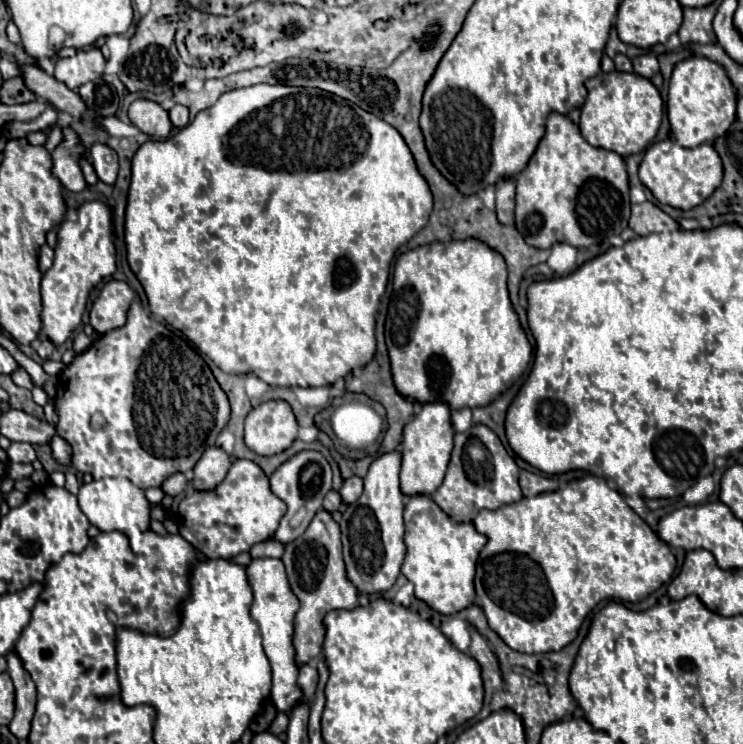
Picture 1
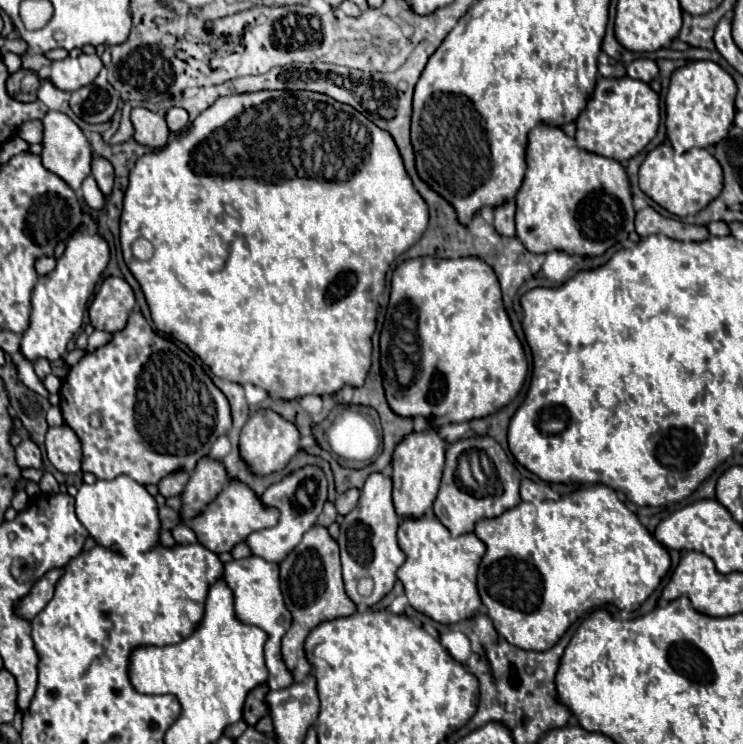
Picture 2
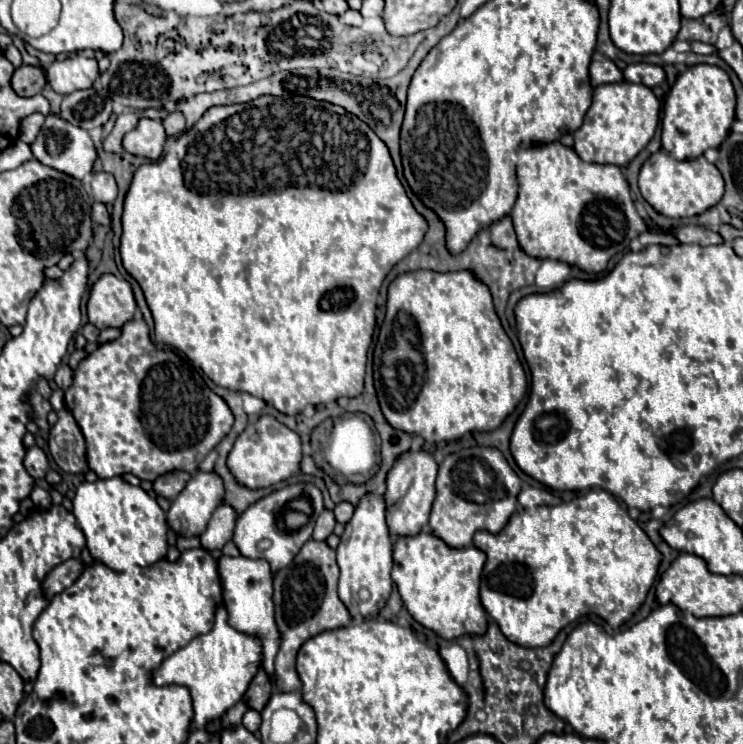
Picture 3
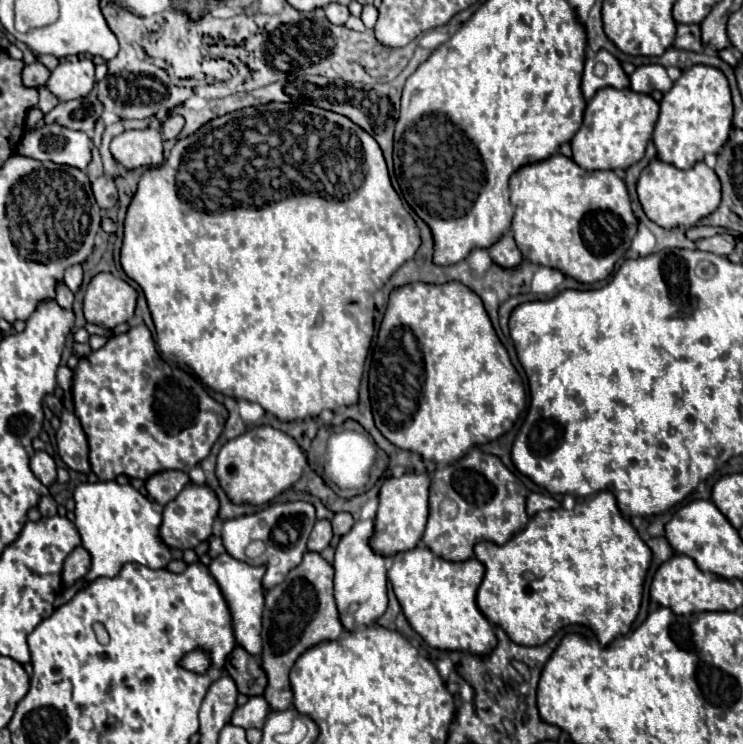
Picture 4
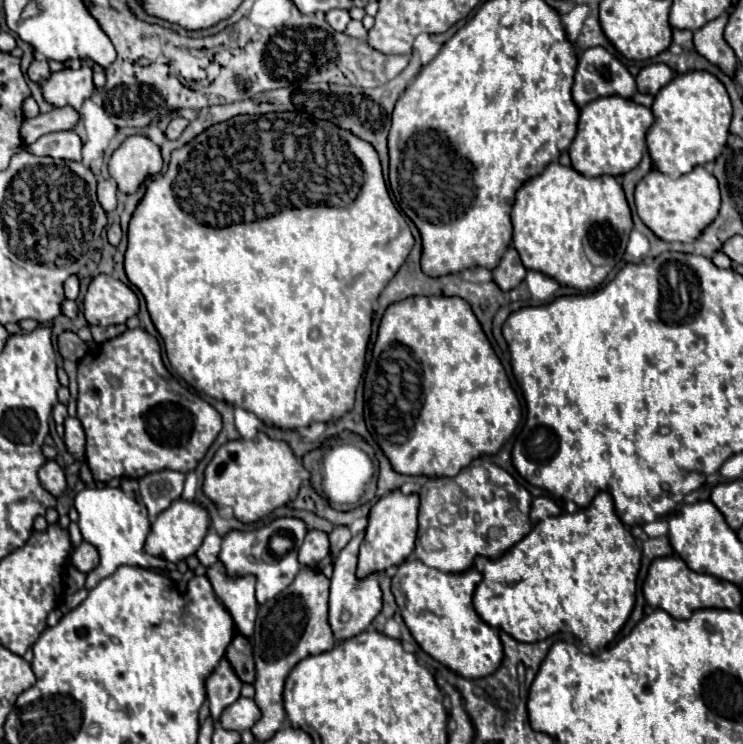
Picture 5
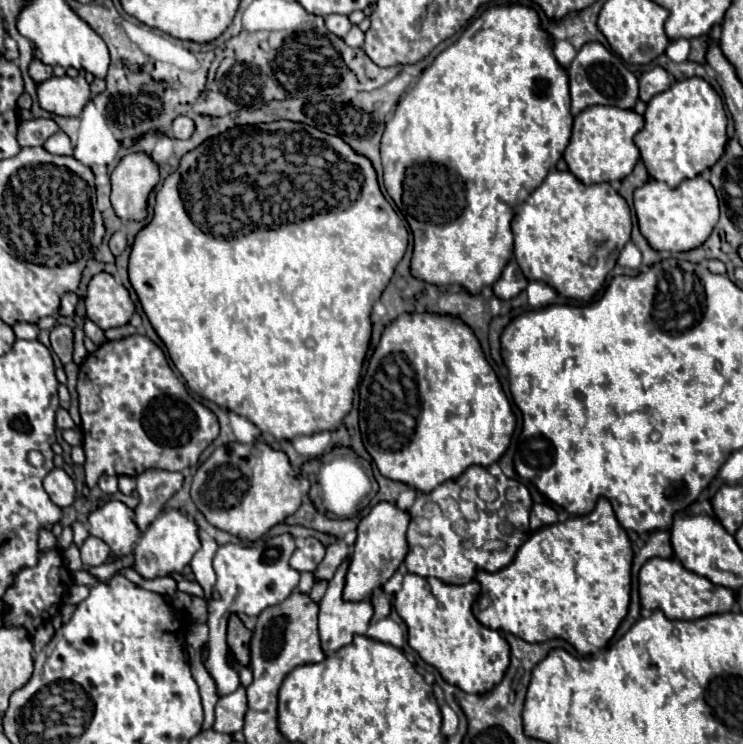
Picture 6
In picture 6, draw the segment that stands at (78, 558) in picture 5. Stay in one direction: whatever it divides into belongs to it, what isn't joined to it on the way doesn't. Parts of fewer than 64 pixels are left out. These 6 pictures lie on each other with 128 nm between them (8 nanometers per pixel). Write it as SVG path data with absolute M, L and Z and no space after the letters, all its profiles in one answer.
M88 536L84 544L80 546L80 556L86 566L100 566L102 562L108 560L108 554L110 554L108 546L100 538L94 538L94 536Z

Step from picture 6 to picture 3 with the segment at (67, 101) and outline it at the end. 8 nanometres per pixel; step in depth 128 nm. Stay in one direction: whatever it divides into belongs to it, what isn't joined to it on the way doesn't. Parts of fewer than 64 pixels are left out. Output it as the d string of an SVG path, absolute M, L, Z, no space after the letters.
M70 54L62 60L56 60L46 70L46 78L52 90L64 96L76 90L90 88L98 74L100 72L96 58L88 58L82 54Z

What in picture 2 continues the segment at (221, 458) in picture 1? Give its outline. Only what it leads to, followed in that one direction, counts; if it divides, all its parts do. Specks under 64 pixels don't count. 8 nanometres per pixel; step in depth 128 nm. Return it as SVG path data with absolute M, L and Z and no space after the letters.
M204 456L198 466L192 470L190 480L182 494L182 520L188 520L204 510L208 502L212 502L218 492L228 482L228 472L224 472L224 464Z

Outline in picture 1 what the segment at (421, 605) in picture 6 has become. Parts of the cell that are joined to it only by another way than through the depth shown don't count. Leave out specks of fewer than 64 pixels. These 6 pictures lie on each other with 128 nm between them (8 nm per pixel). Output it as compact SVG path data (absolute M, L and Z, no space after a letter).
M416 494L408 496L404 506L404 544L406 558L402 564L402 574L414 584L416 598L430 604L440 614L454 614L474 600L474 568L478 552L486 544L486 536L480 534L474 524L452 522L446 512L428 496Z

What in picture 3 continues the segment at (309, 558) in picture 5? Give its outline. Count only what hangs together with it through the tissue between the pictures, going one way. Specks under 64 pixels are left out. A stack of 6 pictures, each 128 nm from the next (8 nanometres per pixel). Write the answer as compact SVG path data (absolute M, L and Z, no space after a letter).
M324 510L324 512L318 516L318 520L316 520L316 528L314 528L312 538L314 538L314 540L326 540L326 538L332 534L334 524L336 524L334 512L332 512L332 510Z

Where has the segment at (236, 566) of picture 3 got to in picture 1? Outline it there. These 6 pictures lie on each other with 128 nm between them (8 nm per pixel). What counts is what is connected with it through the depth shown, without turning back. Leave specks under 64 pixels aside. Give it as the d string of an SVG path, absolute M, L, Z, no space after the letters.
M256 558L246 568L252 588L254 588L254 602L250 608L252 618L258 622L264 652L272 664L272 692L270 698L276 704L278 712L290 712L302 698L302 690L298 686L298 664L296 664L296 648L294 648L294 614L298 610L298 600L288 584L284 564L276 558Z

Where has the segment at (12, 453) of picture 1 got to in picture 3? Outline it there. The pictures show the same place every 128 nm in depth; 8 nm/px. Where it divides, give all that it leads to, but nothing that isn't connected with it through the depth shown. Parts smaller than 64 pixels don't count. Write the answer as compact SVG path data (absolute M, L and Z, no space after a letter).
M32 446L32 448L26 450L24 466L26 466L28 474L30 474L32 478L36 478L36 480L38 480L38 478L44 478L46 470L50 468L50 466L48 466L48 458L46 458L46 454L44 454L38 446Z

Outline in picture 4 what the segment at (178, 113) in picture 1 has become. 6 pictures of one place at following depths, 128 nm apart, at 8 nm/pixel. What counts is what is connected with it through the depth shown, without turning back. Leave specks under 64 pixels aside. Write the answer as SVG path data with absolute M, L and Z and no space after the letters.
M170 116L170 118L162 124L162 134L164 134L164 138L166 138L166 140L178 138L182 126L184 126L184 118L182 118L182 116Z

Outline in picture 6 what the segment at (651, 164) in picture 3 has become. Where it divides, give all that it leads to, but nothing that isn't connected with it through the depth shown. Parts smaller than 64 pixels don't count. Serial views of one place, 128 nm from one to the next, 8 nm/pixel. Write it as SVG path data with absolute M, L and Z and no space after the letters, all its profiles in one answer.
M702 176L682 180L678 188L650 178L644 188L634 192L634 210L638 216L640 232L654 250L686 252L704 244L718 220L718 196L708 180Z

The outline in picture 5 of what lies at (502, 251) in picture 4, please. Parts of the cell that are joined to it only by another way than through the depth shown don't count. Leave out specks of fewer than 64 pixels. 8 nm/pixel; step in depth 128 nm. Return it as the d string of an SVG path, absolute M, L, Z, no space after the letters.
M512 244L508 246L506 254L500 258L496 268L492 268L492 276L494 276L494 282L502 290L512 290L524 280L526 268L522 266L520 256L518 256L518 252L516 252L516 248Z

